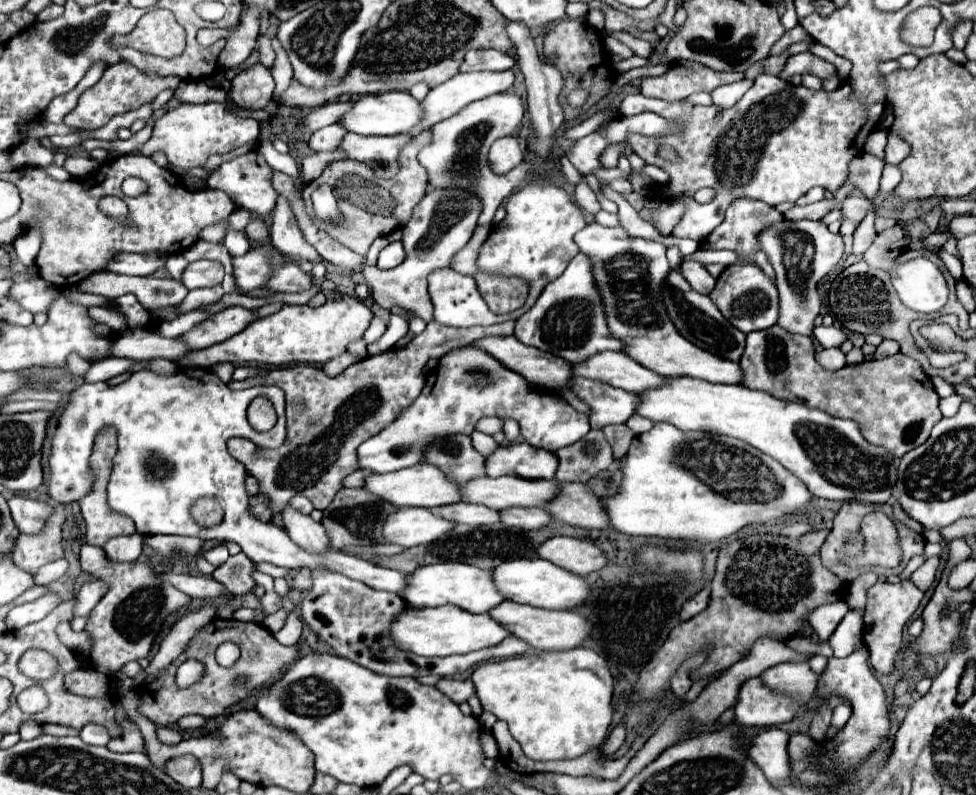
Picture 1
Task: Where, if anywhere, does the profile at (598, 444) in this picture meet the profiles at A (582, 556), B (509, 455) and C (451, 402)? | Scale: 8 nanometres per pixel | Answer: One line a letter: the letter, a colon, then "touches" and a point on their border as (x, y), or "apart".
A: apart
B: touches (558, 464)
C: touches (573, 443)

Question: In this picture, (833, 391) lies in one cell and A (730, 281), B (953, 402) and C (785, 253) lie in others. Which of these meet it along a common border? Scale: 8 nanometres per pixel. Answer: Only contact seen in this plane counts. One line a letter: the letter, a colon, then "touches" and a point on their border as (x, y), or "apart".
A: touches (761, 329)
B: touches (939, 408)
C: touches (793, 333)

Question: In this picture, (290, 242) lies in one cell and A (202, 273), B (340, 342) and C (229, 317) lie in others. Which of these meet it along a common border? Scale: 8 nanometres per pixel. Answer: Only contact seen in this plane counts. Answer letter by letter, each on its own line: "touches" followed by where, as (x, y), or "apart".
A: apart
B: apart
C: apart

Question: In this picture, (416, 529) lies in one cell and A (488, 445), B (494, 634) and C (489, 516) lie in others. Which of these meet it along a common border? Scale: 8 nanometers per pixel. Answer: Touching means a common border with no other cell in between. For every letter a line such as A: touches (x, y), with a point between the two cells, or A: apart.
A: apart
B: apart
C: touches (442, 517)

